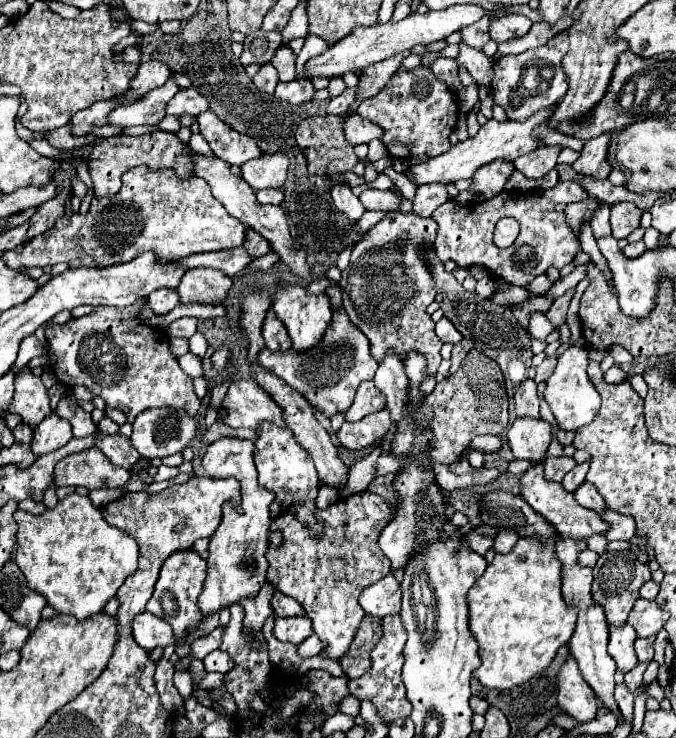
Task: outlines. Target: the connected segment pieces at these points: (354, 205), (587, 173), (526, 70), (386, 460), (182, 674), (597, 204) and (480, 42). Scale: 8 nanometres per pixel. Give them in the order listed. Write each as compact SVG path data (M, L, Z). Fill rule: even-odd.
M346 183L342 185L336 185L332 189L332 201L334 201L334 207L338 209L338 213L346 215L350 221L358 221L364 213L364 205L360 203L360 199L350 191L350 187Z
M600 135L596 139L588 139L584 143L584 149L580 151L578 161L572 163L574 171L584 177L592 177L596 181L608 179L608 173L612 171L612 167L606 161L608 141L610 141L610 135Z
M558 33L554 39L556 43L528 49L520 55L500 57L494 63L494 79L490 87L494 93L494 101L504 107L508 119L524 121L534 113L538 113L540 109L548 109L556 105L564 97L564 91L568 89L568 79L564 79L560 61L562 61L562 55L568 51L568 35Z
M382 455L378 459L378 475L386 475L386 473L396 473L400 469L400 461L392 455Z
M188 670L175 671L173 682L183 699L187 699L192 694L192 679Z
M588 197L584 201L578 201L578 203L570 203L566 205L564 213L566 213L566 223L568 227L574 231L574 235L580 235L580 229L584 223L590 223L594 213L602 207L602 201L594 199L594 197Z
M484 15L478 23L472 23L468 27L462 27L460 33L462 33L462 41L474 49L482 49L488 41L490 41L490 35L488 35L488 27L490 27L490 17Z

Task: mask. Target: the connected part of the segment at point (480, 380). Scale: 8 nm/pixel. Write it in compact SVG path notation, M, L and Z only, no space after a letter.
M472 349L456 375L446 377L436 389L426 397L432 409L432 451L430 457L438 463L454 463L470 447L476 435L498 435L508 425L508 395L504 387L504 375L496 361Z

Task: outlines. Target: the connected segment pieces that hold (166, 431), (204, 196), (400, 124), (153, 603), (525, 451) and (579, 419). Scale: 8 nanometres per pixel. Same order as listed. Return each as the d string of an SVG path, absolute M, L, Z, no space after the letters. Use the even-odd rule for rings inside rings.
M152 409L144 411L132 423L132 445L146 459L162 459L182 451L196 435L196 421L180 411Z
M134 167L124 173L122 189L112 197L94 197L96 215L74 213L60 219L50 231L30 239L28 243L4 251L4 263L24 273L26 267L46 267L68 263L70 267L112 267L136 259L144 251L154 251L164 263L178 261L194 253L234 249L244 243L248 225L240 223L216 203L208 183L200 177L178 179L174 171Z
M416 67L412 71L398 71L378 95L364 99L358 107L358 115L382 127L382 143L392 157L414 161L424 155L436 157L450 151L452 145L448 137L456 127L458 105L454 93L448 91L430 69Z
M192 549L172 553L164 561L164 565L160 569L160 577L158 577L156 587L154 587L154 595L150 597L150 601L146 605L146 611L172 625L174 637L176 637L176 645L184 645L186 643L186 635L202 619L200 607L198 607L198 595L202 591L202 583L204 583L206 575L208 575L206 561Z
M516 419L506 437L514 459L528 459L538 463L550 445L550 425L544 419Z
M570 347L558 357L558 365L556 365L552 377L546 381L544 399L550 405L560 429L576 431L576 429L588 425L590 421L594 421L594 417L598 415L600 395L594 391L594 385L588 379L588 361L590 359L584 349Z

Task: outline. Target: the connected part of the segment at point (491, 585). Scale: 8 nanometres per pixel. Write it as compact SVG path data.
M518 539L508 555L496 555L486 573L474 583L468 593L470 627L480 643L482 665L474 677L490 689L510 689L512 685L526 683L532 675L550 665L556 651L566 645L574 633L576 609L568 609L560 593L560 561L556 559L554 545L542 545L536 539Z

